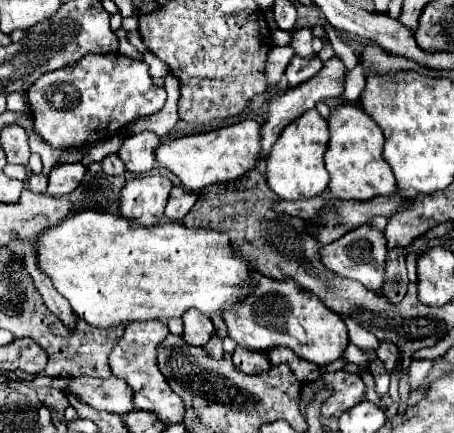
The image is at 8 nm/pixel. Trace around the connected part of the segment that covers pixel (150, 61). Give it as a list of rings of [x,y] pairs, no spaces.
[[[147,50],[144,53],[143,60],[148,64],[149,74],[153,79],[165,77],[167,74],[169,74],[169,70],[167,70],[167,64],[150,51]]]

